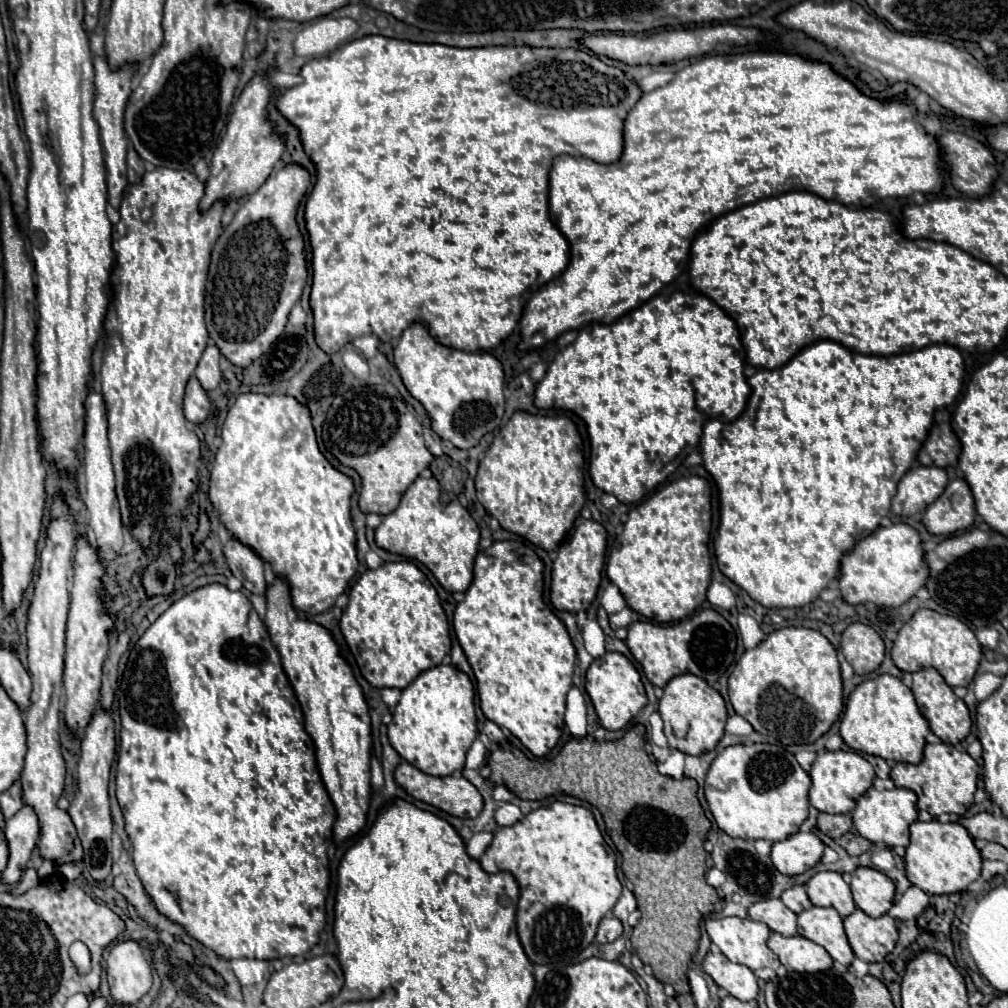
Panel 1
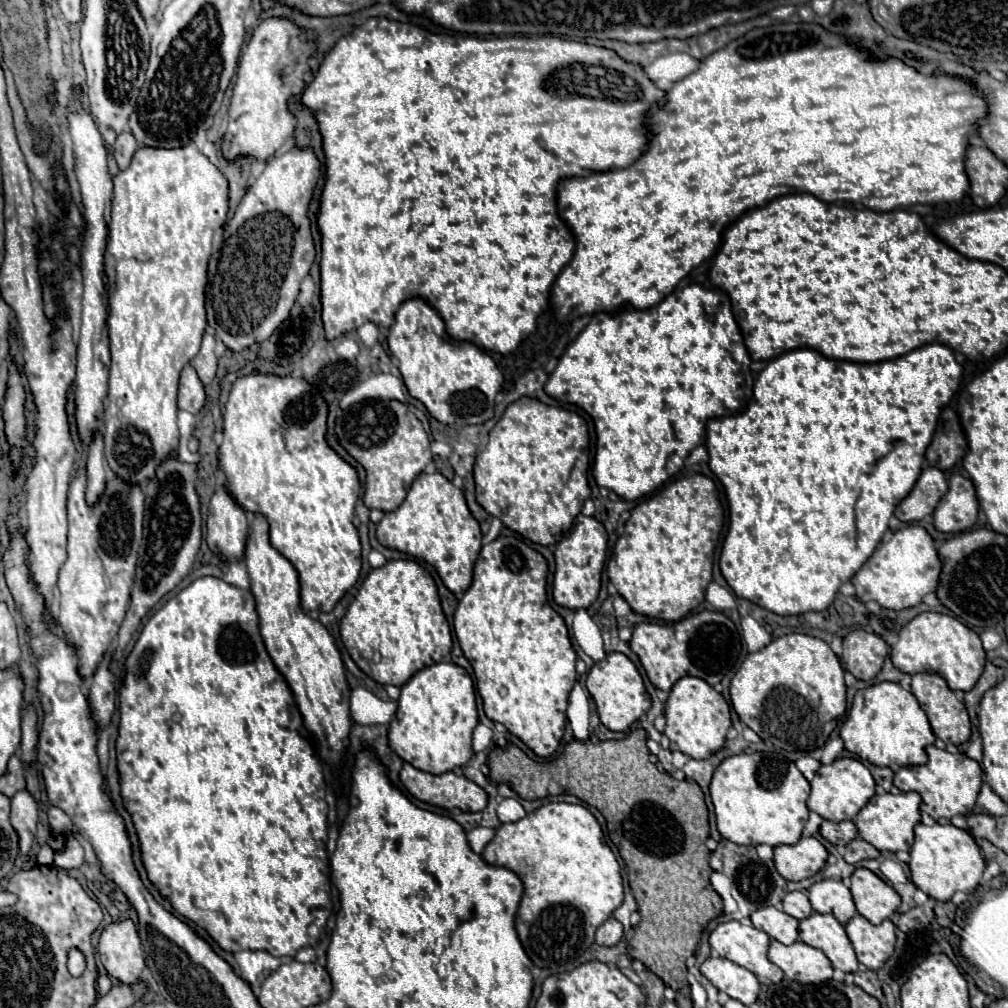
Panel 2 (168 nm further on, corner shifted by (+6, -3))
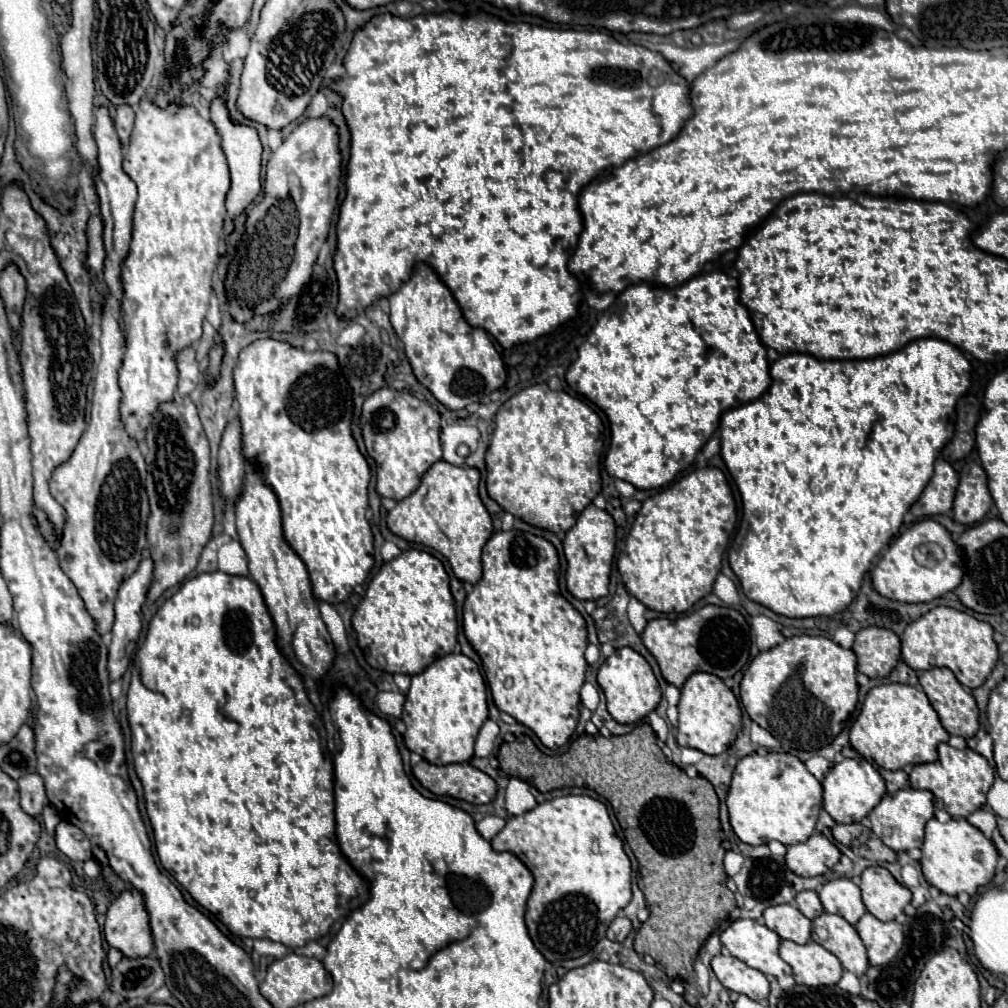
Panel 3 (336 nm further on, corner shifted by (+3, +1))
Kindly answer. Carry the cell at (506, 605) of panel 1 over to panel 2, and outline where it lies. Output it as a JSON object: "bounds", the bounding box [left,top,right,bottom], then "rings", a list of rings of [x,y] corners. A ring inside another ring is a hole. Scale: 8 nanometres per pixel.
{"bounds":[454,537,576,757],"rings":[[[498,537],[482,547],[474,565],[472,585],[454,611],[454,631],[464,657],[474,669],[486,717],[494,723],[502,723],[538,757],[552,755],[560,745],[566,727],[568,693],[576,683],[576,653],[564,619],[546,601],[546,575],[546,559],[520,537]]]}

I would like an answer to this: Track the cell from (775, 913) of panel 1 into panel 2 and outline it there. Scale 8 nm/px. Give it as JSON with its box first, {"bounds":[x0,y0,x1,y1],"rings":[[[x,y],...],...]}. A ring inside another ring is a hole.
{"bounds":[750,907,798,945],"rings":[[[760,907],[750,915],[756,929],[766,931],[772,939],[792,945],[798,939],[798,921],[776,907]]]}

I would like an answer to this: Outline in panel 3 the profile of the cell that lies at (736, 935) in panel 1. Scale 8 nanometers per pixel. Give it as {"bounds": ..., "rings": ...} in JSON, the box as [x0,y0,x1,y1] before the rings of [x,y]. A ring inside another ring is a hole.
{"bounds":[721,919,791,979],"rings":[[[737,919],[721,933],[721,943],[733,957],[765,975],[779,979],[791,973],[791,967],[779,957],[781,937],[767,925],[753,919]]]}

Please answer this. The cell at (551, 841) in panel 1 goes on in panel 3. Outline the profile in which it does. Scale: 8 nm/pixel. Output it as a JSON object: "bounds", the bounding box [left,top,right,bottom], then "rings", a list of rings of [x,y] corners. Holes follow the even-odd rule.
{"bounds":[491,795,631,963],"rings":[[[563,795],[537,805],[535,809],[507,819],[507,825],[491,839],[495,851],[511,851],[533,873],[535,885],[527,901],[525,923],[535,947],[551,963],[575,959],[593,949],[607,931],[607,925],[631,901],[631,861],[617,837],[607,807],[587,795]]]}

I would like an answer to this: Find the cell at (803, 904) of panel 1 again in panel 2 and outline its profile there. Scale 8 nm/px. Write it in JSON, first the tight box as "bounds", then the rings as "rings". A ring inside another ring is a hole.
{"bounds":[782,891,812,921],"rings":[[[806,891],[786,893],[786,897],[782,899],[782,907],[784,907],[784,913],[792,915],[798,921],[800,919],[806,919],[812,913],[812,907],[810,907],[810,901],[808,901]]]}

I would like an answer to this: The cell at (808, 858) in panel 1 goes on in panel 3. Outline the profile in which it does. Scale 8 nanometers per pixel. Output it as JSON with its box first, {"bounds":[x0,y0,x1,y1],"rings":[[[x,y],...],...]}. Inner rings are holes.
{"bounds":[787,833,841,877],"rings":[[[813,833],[805,843],[789,845],[787,867],[801,877],[825,875],[839,861],[841,851],[821,833]]]}

